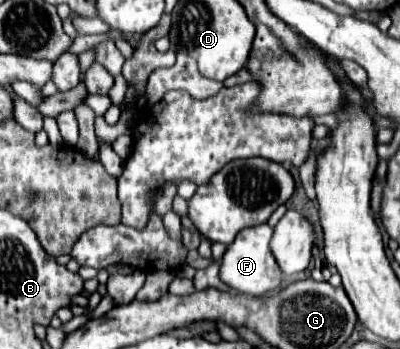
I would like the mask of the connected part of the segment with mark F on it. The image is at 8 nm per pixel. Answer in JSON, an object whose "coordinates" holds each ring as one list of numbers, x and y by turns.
{"coordinates":[[268,223,256,225,250,229,242,229,234,243,226,249,222,263,220,263,220,279,234,291,242,291,252,297,262,297,266,293,276,291,282,285,282,271,276,265,276,259,270,251,270,237,272,237,272,227]]}

